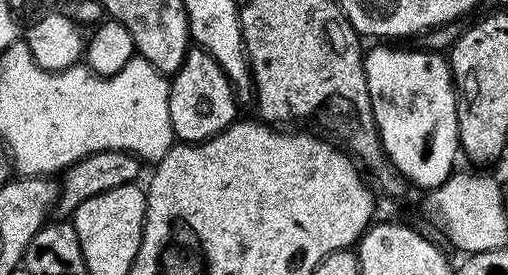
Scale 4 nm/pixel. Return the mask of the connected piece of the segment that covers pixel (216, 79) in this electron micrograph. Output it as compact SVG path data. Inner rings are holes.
M189 51L180 69L171 77L168 89L168 109L175 139L189 144L198 144L216 136L237 119L236 96L232 93L233 81L218 66L208 52Z

